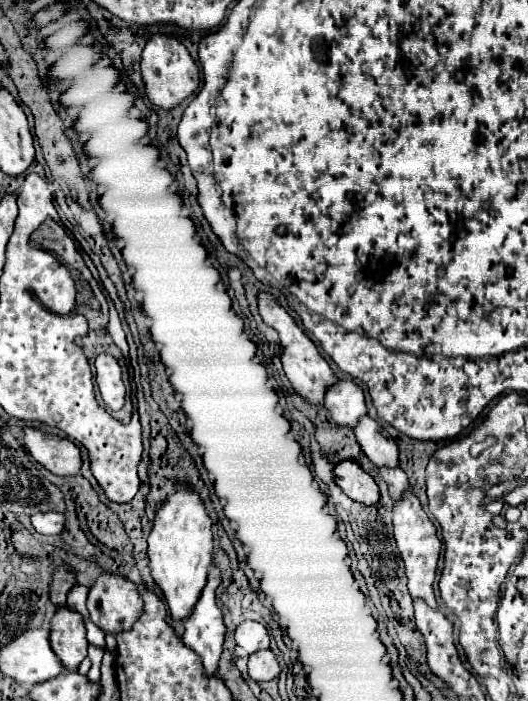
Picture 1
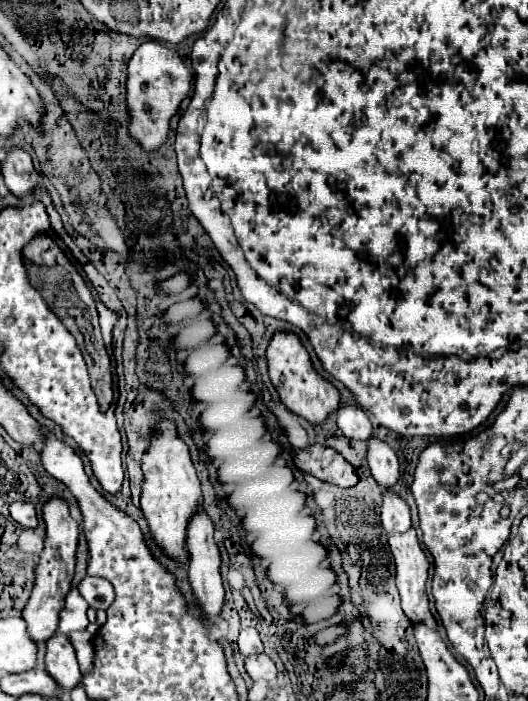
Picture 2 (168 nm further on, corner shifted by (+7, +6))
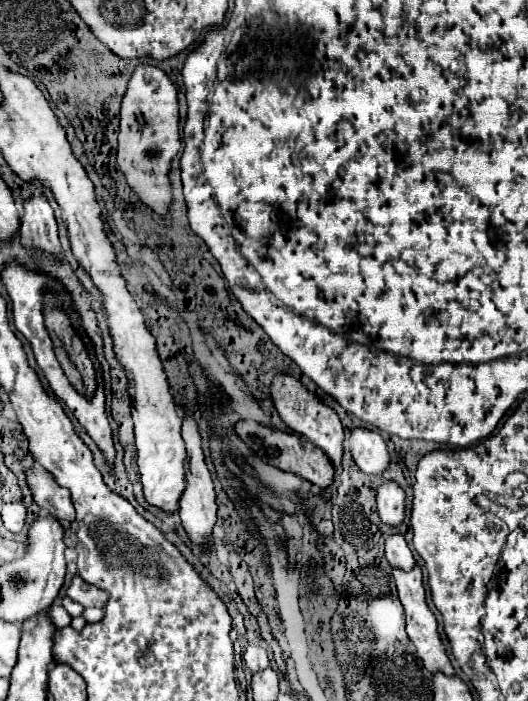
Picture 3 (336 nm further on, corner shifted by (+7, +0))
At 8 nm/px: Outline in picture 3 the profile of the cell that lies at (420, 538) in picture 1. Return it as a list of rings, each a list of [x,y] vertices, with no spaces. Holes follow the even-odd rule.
[[[414,567],[410,573],[404,573],[400,569],[394,571],[394,579],[396,579],[396,587],[398,587],[398,597],[400,597],[400,603],[404,607],[404,613],[406,613],[406,633],[410,637],[410,641],[416,645],[416,653],[418,657],[422,659],[424,667],[430,671],[430,673],[444,673],[448,677],[454,677],[456,671],[452,669],[452,663],[446,655],[446,649],[442,645],[442,639],[440,639],[440,633],[438,633],[438,621],[436,621],[436,615],[428,609],[426,605],[426,591],[424,591],[424,585],[422,585],[422,573],[420,573],[420,567]]]

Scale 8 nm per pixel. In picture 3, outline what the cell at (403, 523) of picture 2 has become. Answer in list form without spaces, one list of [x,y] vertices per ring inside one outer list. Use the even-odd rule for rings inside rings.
[[[394,533],[386,539],[386,559],[392,569],[408,571],[408,569],[414,569],[416,565],[416,559],[400,533]]]

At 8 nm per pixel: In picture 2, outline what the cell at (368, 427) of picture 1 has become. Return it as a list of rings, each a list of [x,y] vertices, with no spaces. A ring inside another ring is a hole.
[[[378,437],[368,439],[368,467],[382,487],[392,487],[398,481],[398,457],[394,449]]]

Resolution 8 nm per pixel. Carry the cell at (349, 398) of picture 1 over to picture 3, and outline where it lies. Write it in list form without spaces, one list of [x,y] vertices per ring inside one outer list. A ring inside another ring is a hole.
[[[352,429],[350,449],[352,449],[352,457],[362,473],[376,477],[388,469],[388,463],[390,463],[388,447],[376,431]]]

